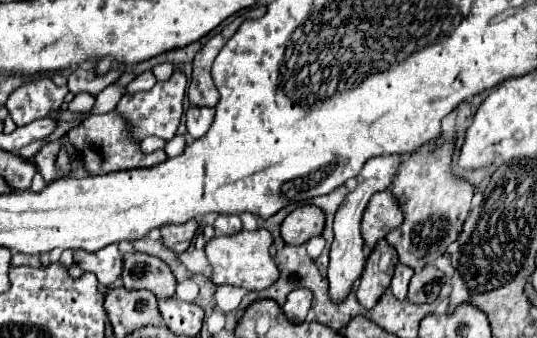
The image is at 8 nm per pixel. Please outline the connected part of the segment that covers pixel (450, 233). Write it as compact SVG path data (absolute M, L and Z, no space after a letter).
M447 142L443 148L433 150L433 144L421 146L409 160L399 166L399 174L393 180L393 196L403 212L403 224L387 234L387 242L397 250L399 262L421 270L427 264L433 264L439 256L447 252L447 246L459 236L463 222L471 208L473 186L469 182L457 180L449 174L453 142Z

